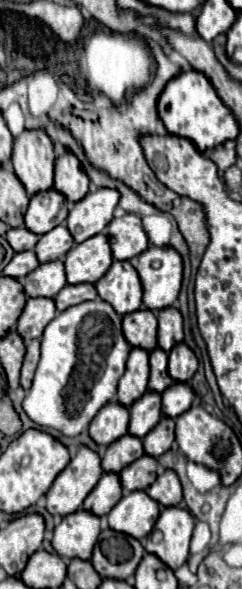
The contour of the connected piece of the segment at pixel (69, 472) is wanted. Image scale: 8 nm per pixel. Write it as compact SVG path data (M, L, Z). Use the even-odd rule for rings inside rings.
M86 446L78 448L76 458L56 476L46 494L46 510L52 516L68 516L82 508L84 498L102 478L100 456Z

